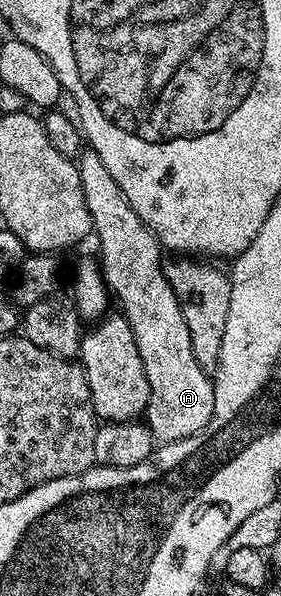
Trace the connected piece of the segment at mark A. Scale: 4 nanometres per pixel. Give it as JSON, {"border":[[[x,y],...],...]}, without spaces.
{"border":[[[83,149],[76,159],[80,188],[84,188],[84,204],[88,204],[88,212],[92,216],[93,233],[98,234],[98,246],[102,249],[100,269],[106,281],[109,293],[118,297],[120,313],[128,320],[134,333],[136,348],[140,348],[140,360],[144,360],[144,372],[150,385],[150,399],[146,405],[144,421],[154,433],[159,443],[165,444],[184,440],[193,434],[199,434],[212,420],[214,407],[214,384],[211,375],[196,364],[196,356],[192,356],[192,336],[188,336],[188,324],[184,324],[184,312],[180,312],[180,304],[176,300],[176,292],[162,271],[164,265],[164,247],[158,237],[146,227],[144,220],[136,216],[134,209],[128,204],[124,192],[120,192],[120,184],[112,177],[112,172],[104,168],[104,160],[92,149]]]}

